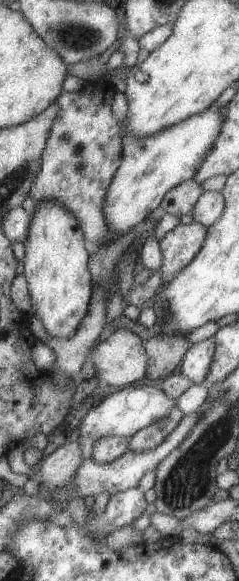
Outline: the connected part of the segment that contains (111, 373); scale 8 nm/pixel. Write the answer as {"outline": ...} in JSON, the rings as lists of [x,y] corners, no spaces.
{"outline":[[[120,328],[93,347],[95,374],[101,385],[124,388],[143,379],[148,370],[148,354],[140,336]]]}

